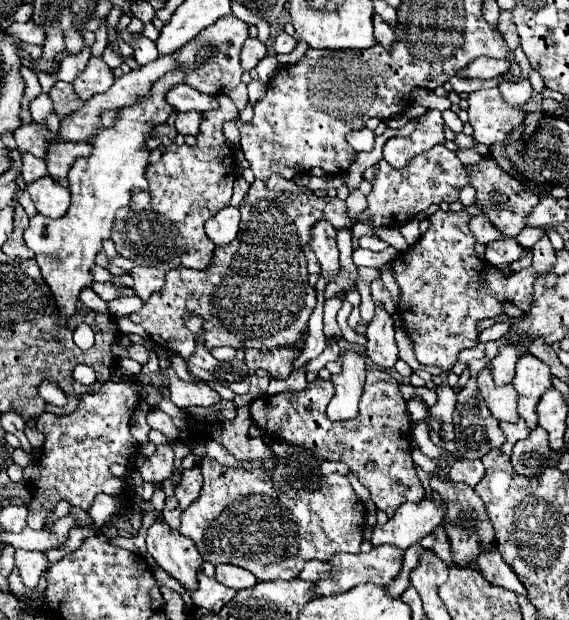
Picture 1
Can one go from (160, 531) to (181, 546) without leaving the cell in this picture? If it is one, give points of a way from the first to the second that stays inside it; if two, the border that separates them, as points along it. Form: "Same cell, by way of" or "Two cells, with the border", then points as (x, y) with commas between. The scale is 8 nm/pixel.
Same cell, by way of (170, 539)

